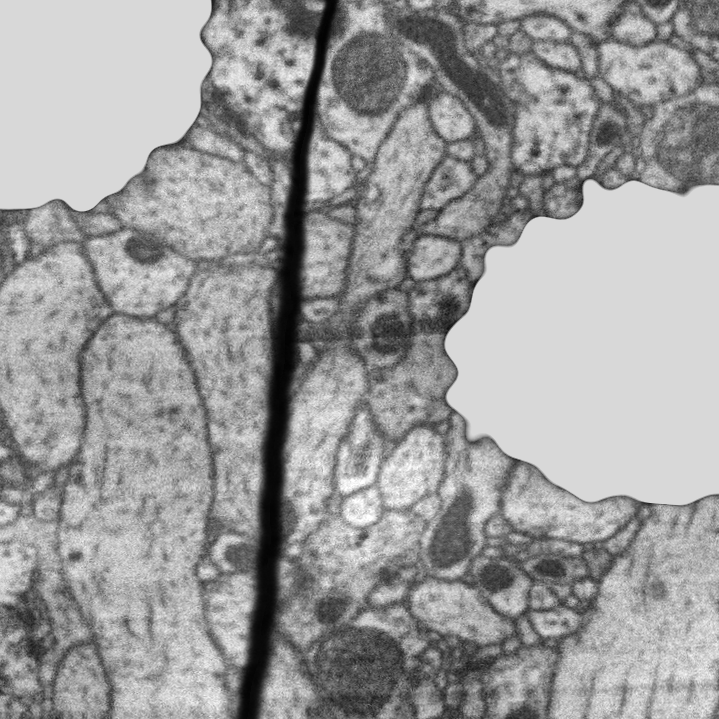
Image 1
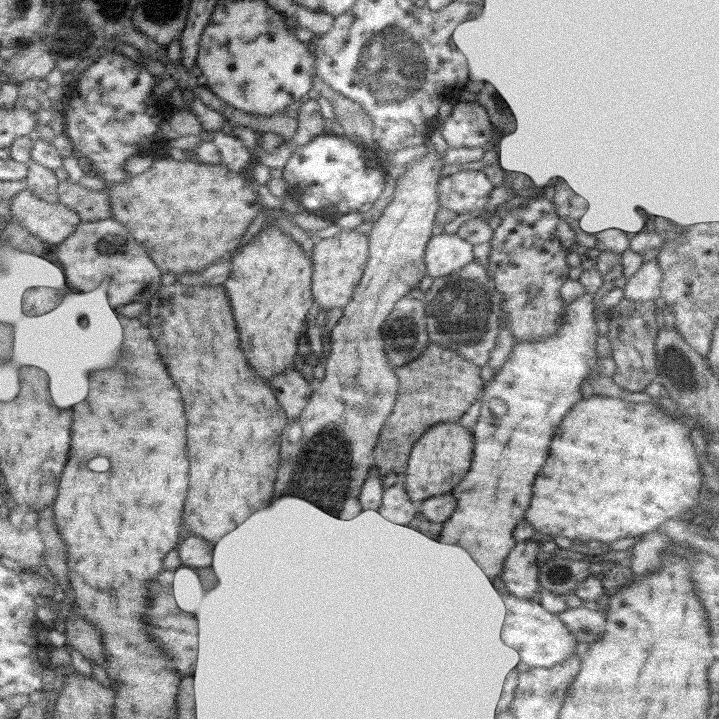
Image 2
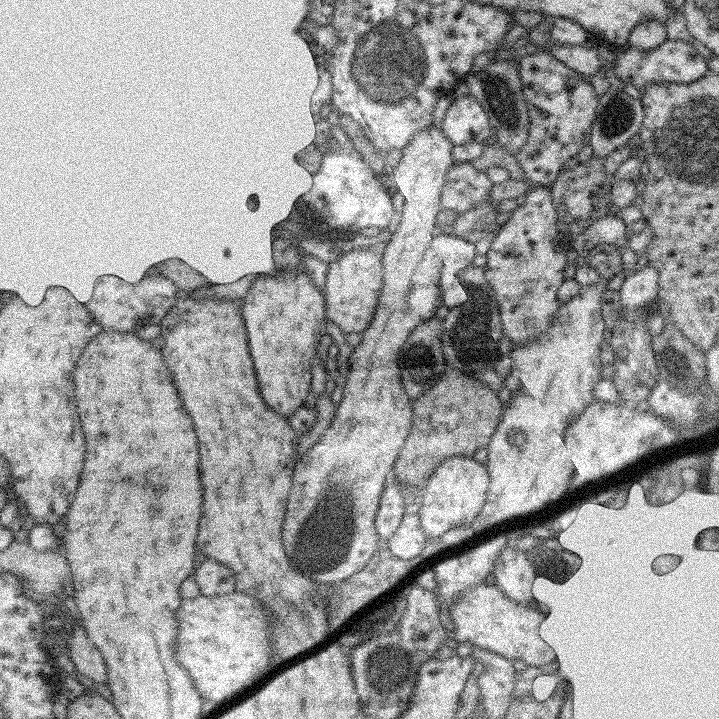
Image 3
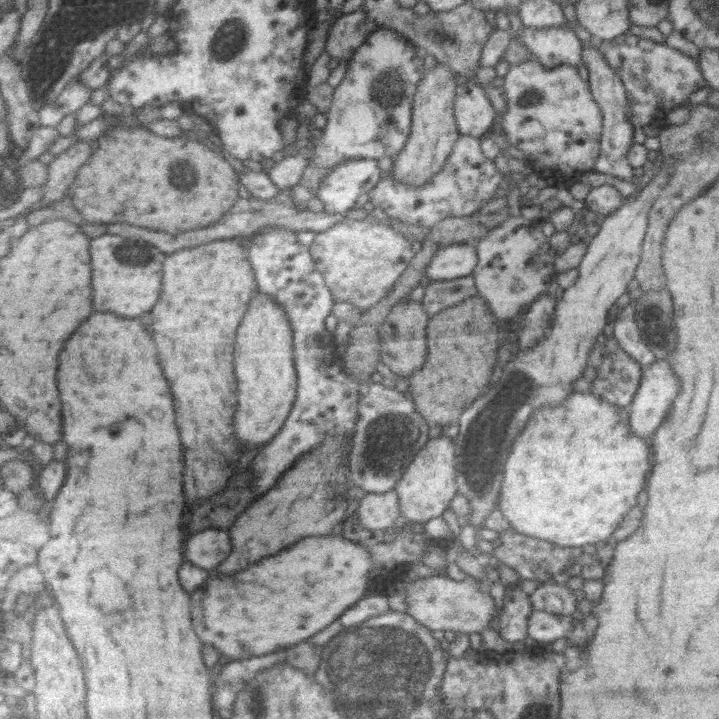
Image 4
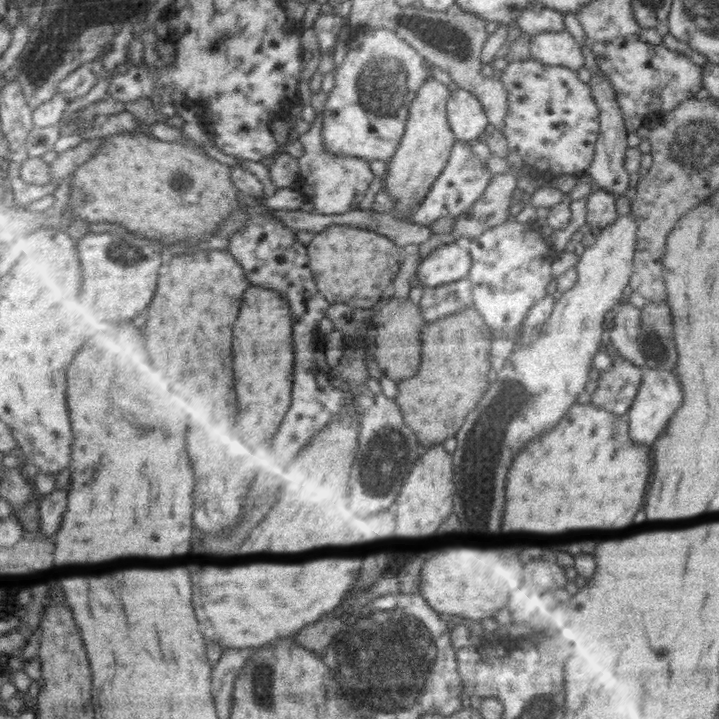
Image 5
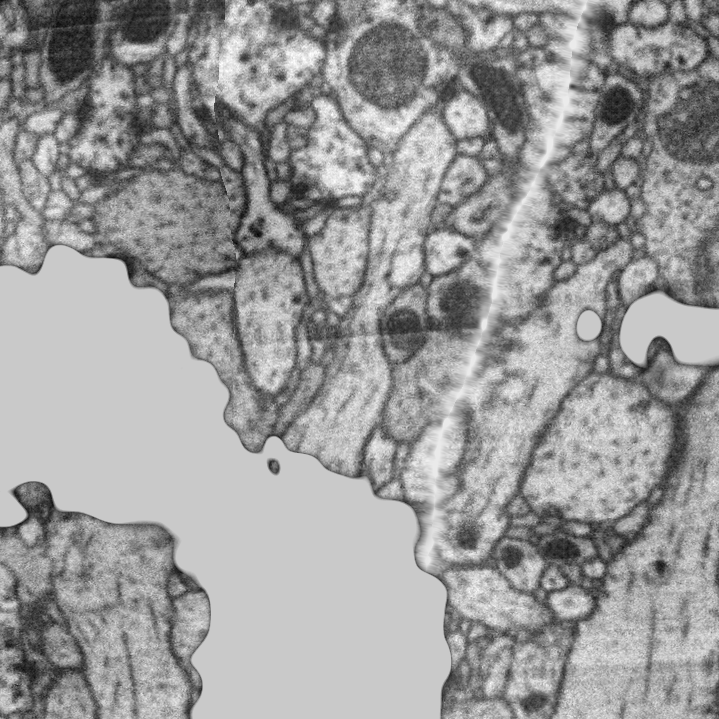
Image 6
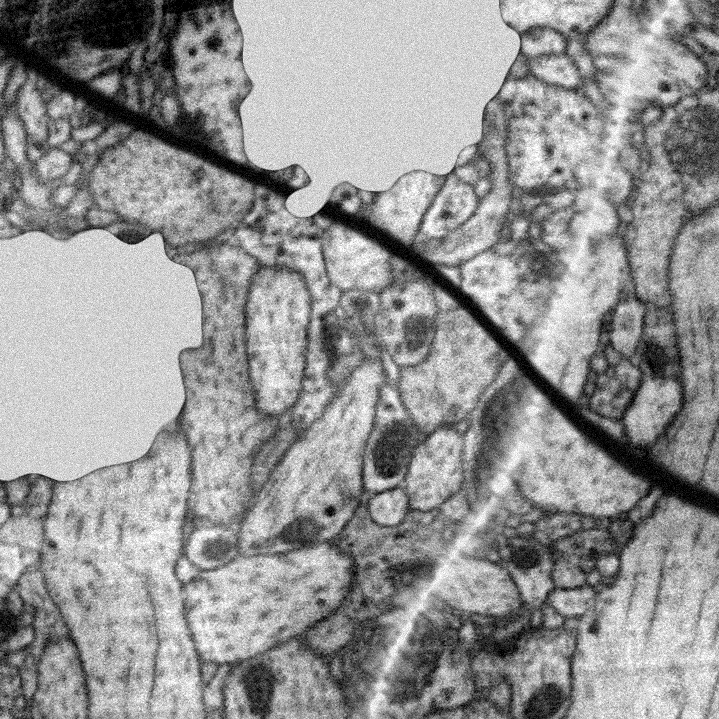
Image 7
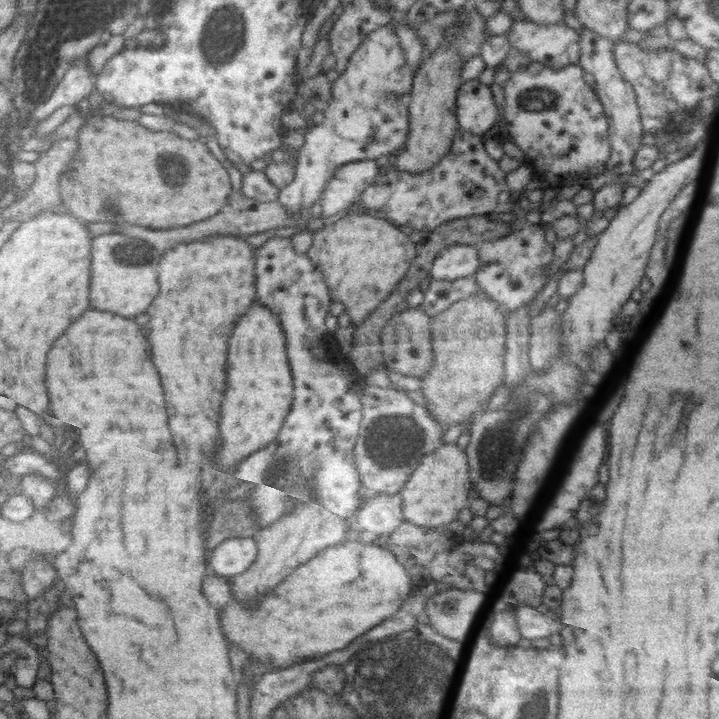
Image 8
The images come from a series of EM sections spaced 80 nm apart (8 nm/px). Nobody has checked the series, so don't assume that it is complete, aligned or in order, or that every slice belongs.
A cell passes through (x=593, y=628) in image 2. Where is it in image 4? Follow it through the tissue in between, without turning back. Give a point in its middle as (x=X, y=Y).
(x=543, y=627)

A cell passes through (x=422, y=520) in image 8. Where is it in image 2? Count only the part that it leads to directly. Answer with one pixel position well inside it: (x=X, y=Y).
(x=440, y=460)

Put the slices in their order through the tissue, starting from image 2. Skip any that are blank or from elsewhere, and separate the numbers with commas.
2, 3, 6, 1, 7, 5, 4, 8

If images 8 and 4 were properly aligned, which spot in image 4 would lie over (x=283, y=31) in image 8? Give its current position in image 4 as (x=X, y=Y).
(x=291, y=34)

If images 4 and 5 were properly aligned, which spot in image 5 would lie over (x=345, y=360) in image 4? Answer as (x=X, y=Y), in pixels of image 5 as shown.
(x=340, y=365)

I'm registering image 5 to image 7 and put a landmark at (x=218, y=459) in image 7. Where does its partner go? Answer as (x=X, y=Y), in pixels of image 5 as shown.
(x=222, y=480)

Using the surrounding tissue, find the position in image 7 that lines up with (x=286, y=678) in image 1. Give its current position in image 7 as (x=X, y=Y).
(x=321, y=680)

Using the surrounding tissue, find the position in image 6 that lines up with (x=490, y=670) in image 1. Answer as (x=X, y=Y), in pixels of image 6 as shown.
(x=508, y=651)

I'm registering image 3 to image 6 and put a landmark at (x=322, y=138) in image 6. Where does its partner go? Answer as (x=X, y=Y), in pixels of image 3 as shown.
(x=335, y=166)

